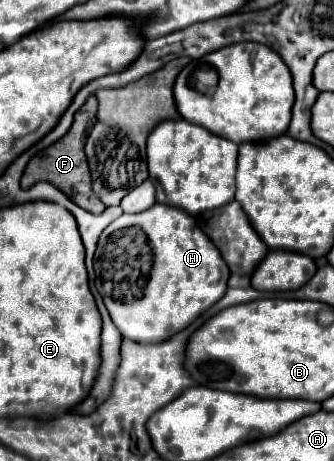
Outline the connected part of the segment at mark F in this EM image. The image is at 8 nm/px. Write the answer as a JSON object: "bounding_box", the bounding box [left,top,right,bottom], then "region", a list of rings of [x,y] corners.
{"bounding_box":[22,96,104,214],"region":[[[90,96],[86,100],[86,104],[76,112],[74,116],[74,124],[70,128],[70,132],[60,138],[56,144],[52,144],[50,148],[46,148],[44,152],[40,152],[38,156],[34,156],[22,176],[22,188],[28,190],[30,186],[34,186],[36,182],[50,182],[54,184],[58,190],[62,190],[74,204],[78,204],[80,208],[92,212],[92,214],[102,214],[104,212],[104,204],[94,196],[92,192],[92,180],[90,180],[90,170],[88,170],[88,162],[86,162],[86,154],[84,154],[84,142],[88,136],[88,122],[96,120],[96,98]]]}

